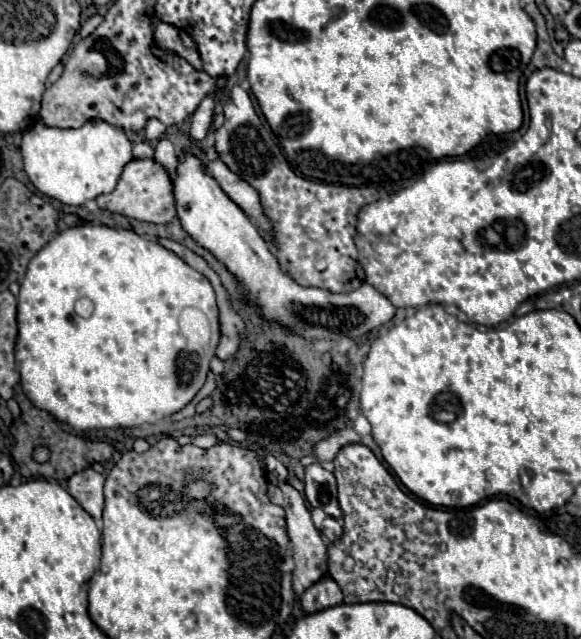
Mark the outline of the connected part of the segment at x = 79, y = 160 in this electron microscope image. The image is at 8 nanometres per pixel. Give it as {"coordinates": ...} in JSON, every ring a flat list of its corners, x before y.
{"coordinates":[[90,120,82,128,54,128,44,122,36,122,22,134,22,162,24,162,24,172,28,174,30,182,46,196,60,200,62,204,70,206,80,206,88,200,94,200,100,194,108,194,114,190,122,168,132,160,132,144,126,138,122,128,110,126,102,120]]}

